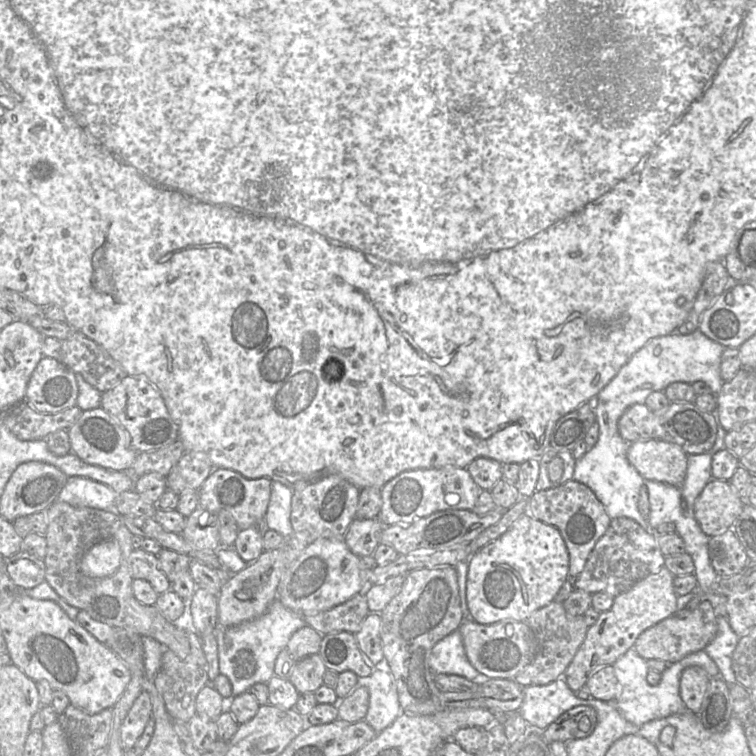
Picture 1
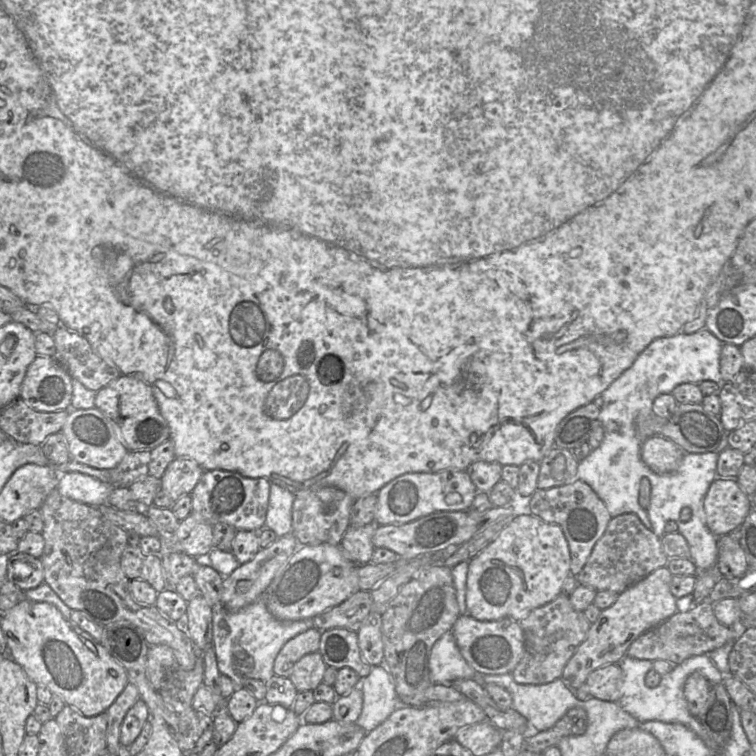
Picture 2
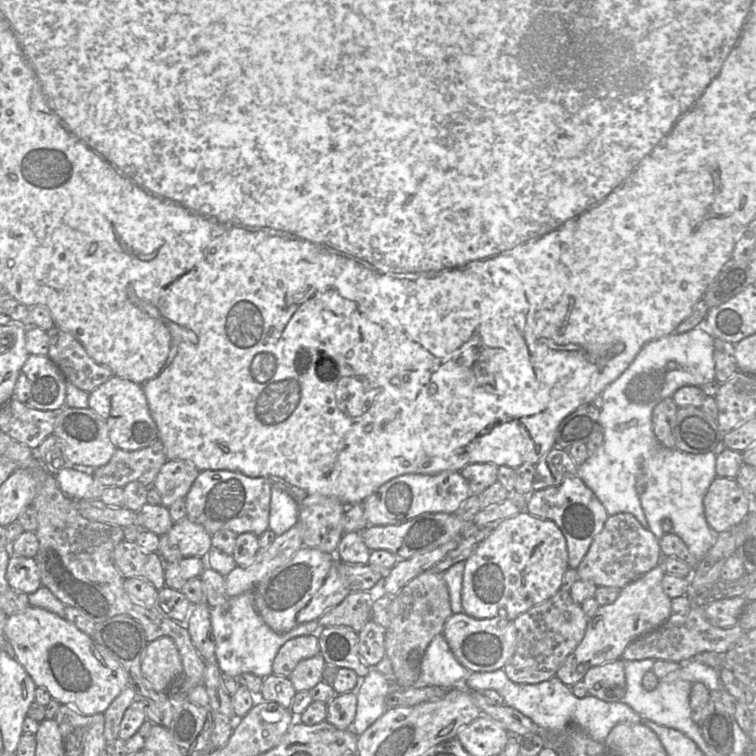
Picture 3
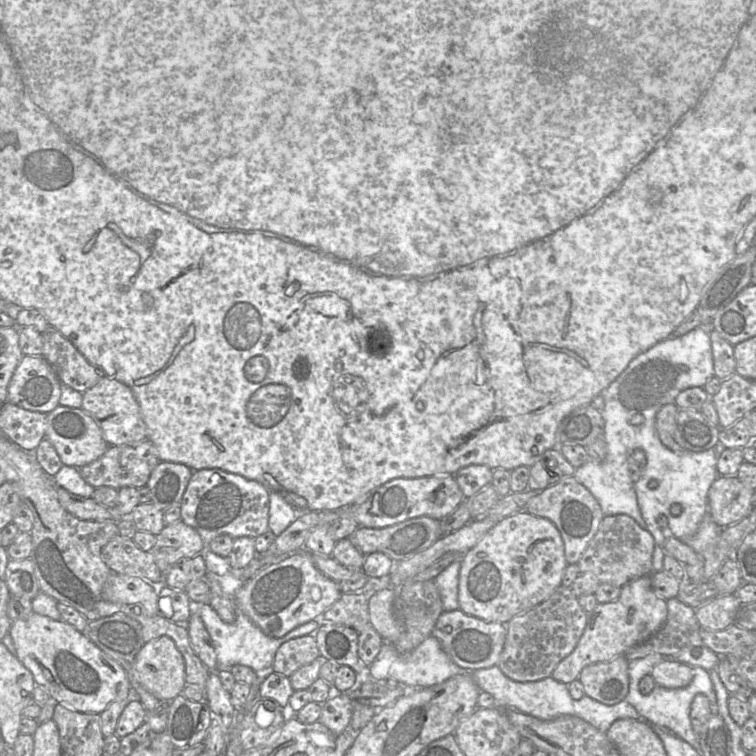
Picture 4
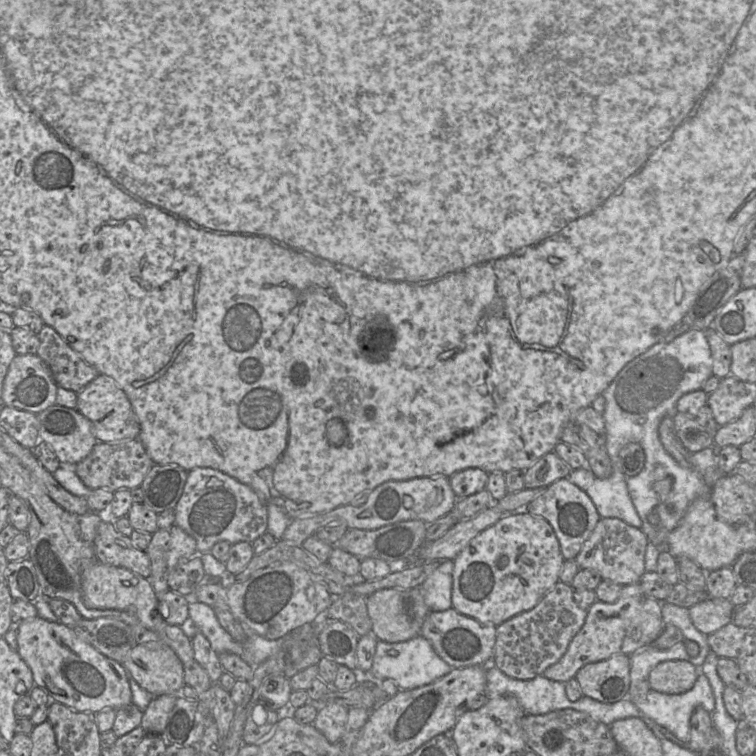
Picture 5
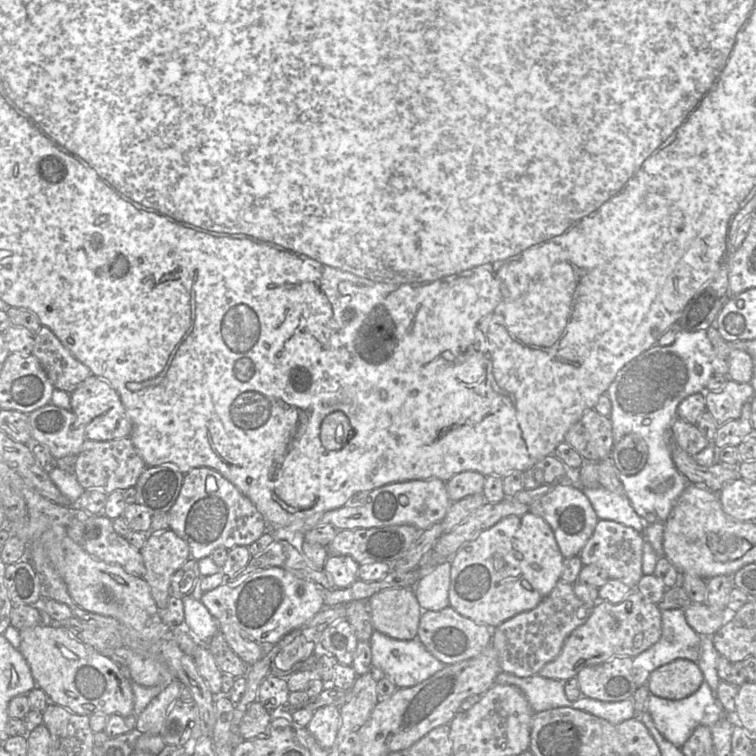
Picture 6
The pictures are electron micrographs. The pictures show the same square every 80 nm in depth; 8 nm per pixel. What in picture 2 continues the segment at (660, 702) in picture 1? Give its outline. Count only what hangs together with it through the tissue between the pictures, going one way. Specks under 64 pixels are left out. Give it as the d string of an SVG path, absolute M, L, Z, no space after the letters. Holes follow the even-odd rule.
M697 655L684 660L682 663L675 665L669 673L662 675L661 681L657 687L648 688L645 685L645 676L653 668L652 664L653 661L639 660L629 656L625 656L619 662L623 673L621 696L618 701L620 706L639 722L661 721L665 723L683 724L692 730L712 753L721 753L722 748L710 738L710 735L703 728L699 719L689 712L687 701L684 697L684 684L688 676L692 673L698 672L702 674L712 685L723 683L723 675L714 665L709 655Z

